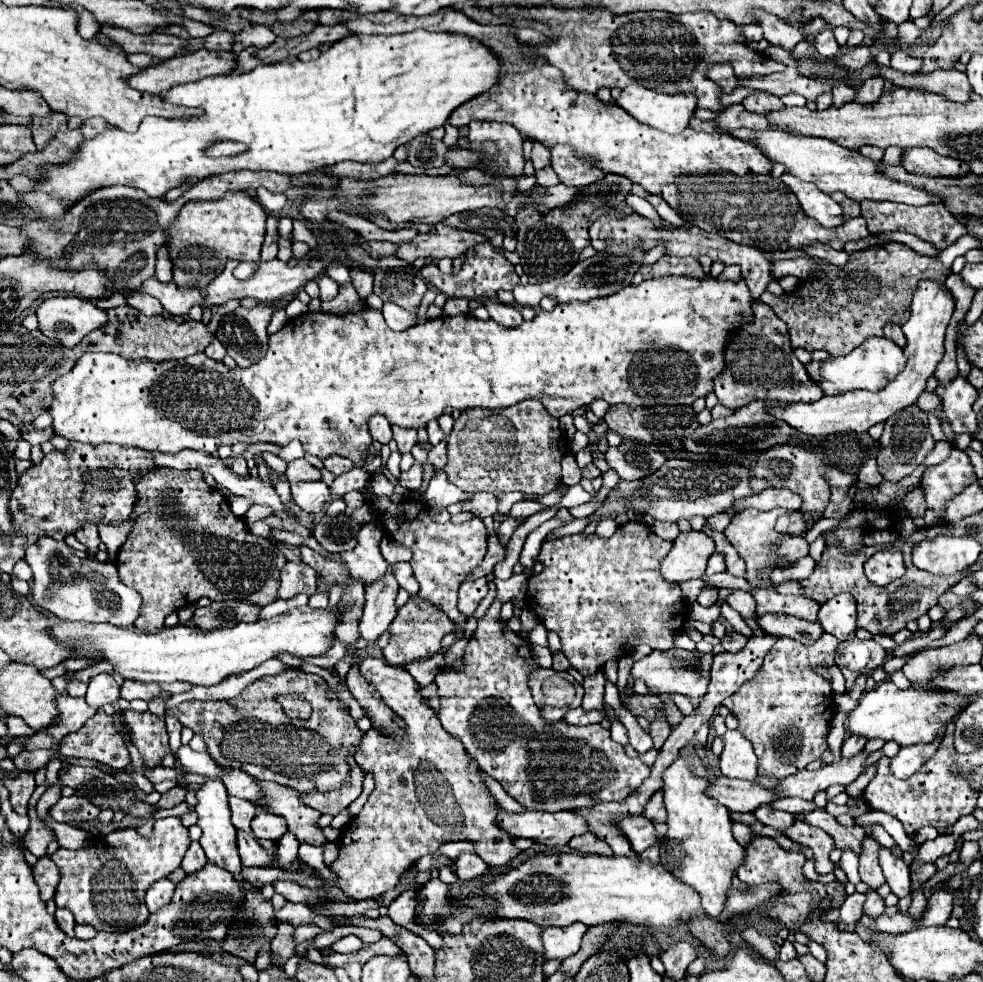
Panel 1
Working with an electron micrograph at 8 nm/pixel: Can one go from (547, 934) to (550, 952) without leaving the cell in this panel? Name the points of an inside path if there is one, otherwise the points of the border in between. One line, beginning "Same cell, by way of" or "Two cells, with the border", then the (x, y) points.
Same cell, by way of (550, 943)

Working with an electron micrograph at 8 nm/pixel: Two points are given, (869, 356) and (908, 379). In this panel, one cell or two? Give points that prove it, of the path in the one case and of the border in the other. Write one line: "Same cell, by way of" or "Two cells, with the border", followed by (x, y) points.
Two cells, with the border (823, 395), (837, 395), (859, 390), (881, 391), (904, 370), (907, 359), (903, 348)

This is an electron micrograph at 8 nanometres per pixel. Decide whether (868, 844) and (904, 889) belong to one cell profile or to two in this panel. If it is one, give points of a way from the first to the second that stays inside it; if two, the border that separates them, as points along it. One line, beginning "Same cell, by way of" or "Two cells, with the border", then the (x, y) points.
Two cells, with the border (883, 848), (879, 854), (879, 862), (885, 877), (885, 882)

